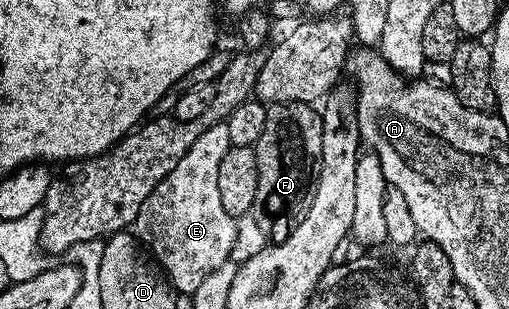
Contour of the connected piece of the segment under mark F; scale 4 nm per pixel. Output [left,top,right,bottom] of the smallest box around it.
[252,104,323,241]

